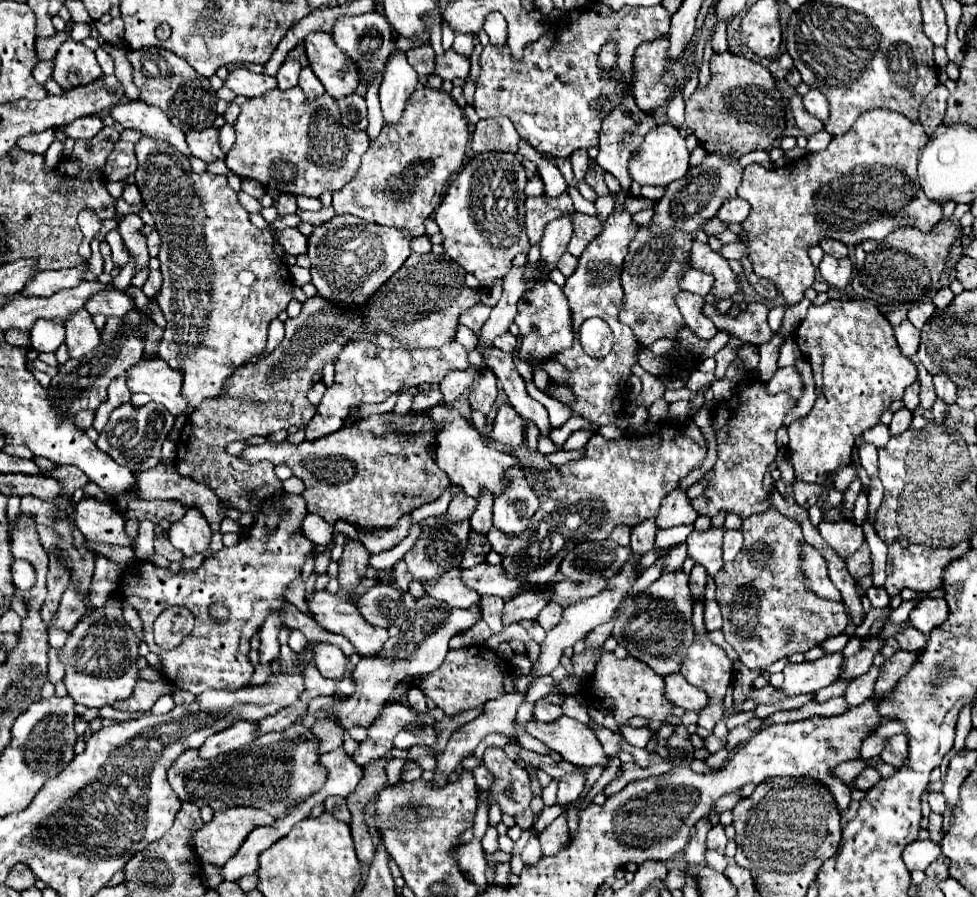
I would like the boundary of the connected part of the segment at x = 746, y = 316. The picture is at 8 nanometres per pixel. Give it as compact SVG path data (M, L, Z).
M752 302L752 304L748 304L746 312L740 312L736 318L730 318L728 314L726 316L716 314L714 306L710 306L710 304L704 306L704 314L714 320L718 330L726 330L728 334L740 338L742 342L750 342L756 346L766 344L774 334L768 326L768 312L770 312L770 308L766 304Z

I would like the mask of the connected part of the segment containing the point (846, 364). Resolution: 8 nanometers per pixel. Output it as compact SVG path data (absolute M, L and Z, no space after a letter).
M858 298L858 300L828 300L828 302L822 304L822 306L810 306L806 318L802 320L802 324L800 324L798 330L796 330L796 344L800 346L802 354L804 354L804 356L810 360L810 364L812 364L812 370L814 370L814 382L816 382L816 396L818 396L818 398L816 398L816 404L814 404L814 408L810 410L808 416L804 416L802 420L796 420L796 422L792 422L792 424L788 426L788 434L790 434L788 452L790 452L790 460L792 460L792 466L794 466L794 472L796 472L796 478L798 478L798 480L802 480L802 482L816 482L816 484L820 484L820 486L832 490L834 484L832 484L832 480L830 480L830 474L832 474L834 470L838 470L838 468L850 464L850 458L852 458L852 450L854 450L856 438L862 436L864 430L874 428L874 426L880 422L882 412L888 410L890 404L892 404L894 400L898 400L900 396L904 396L904 388L908 388L912 382L916 382L918 370L916 370L914 362L912 362L910 358L906 358L906 356L900 352L898 342L896 342L896 338L894 338L892 324L888 322L888 318L886 318L872 302L860 300L860 298Z

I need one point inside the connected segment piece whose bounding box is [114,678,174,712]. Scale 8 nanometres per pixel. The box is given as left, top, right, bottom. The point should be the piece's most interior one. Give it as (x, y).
(146, 693)

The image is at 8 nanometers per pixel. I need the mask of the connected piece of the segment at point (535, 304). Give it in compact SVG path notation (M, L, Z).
M552 280L536 282L534 288L526 290L518 304L516 314L516 326L520 328L520 350L518 356L522 362L530 362L530 358L536 358L540 362L546 362L554 358L560 350L566 350L574 342L574 328L572 328L572 312L568 306L568 300Z

